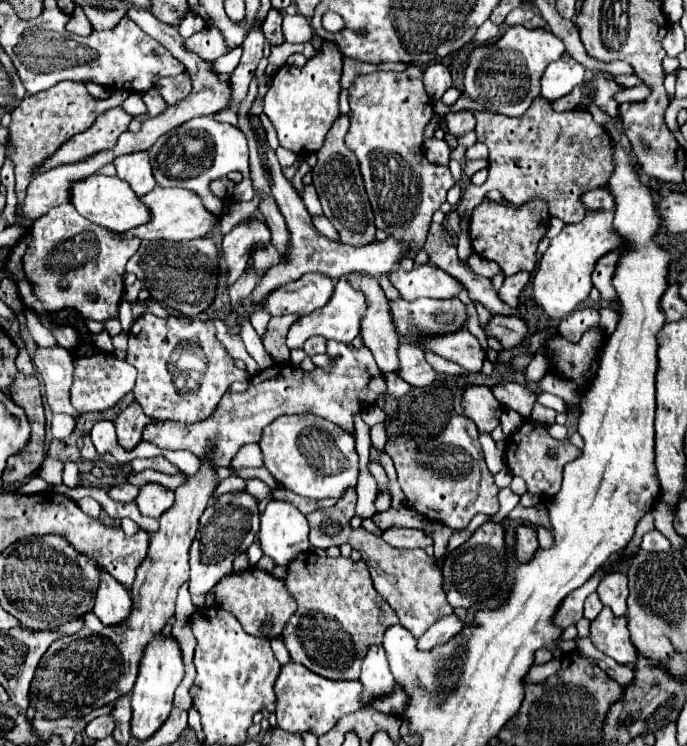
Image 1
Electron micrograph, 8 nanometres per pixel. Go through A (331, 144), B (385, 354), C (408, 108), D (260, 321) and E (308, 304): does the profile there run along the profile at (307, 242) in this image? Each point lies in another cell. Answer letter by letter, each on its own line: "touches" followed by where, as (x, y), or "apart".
A: touches (355, 246)
B: touches (364, 272)
C: touches (400, 239)
D: touches (253, 307)
E: touches (297, 279)

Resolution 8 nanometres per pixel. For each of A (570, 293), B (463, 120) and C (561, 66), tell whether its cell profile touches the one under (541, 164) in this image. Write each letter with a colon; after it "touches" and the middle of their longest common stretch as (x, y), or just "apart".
A: touches (576, 222)
B: touches (475, 118)
C: touches (545, 98)

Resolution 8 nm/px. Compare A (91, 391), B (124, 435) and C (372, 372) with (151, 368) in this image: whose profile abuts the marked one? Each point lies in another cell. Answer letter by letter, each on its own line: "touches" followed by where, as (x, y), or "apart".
A: touches (136, 373)
B: touches (142, 410)
C: touches (192, 422)

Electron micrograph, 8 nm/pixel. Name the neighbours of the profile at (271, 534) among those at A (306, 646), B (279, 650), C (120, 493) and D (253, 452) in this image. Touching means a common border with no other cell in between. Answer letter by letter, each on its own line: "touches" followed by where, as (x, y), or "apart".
A: touches (297, 555)
B: apart
C: apart
D: apart

